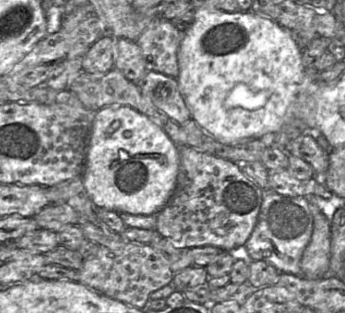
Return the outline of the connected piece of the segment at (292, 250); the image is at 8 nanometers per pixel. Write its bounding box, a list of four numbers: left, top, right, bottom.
[242,191,314,275]

